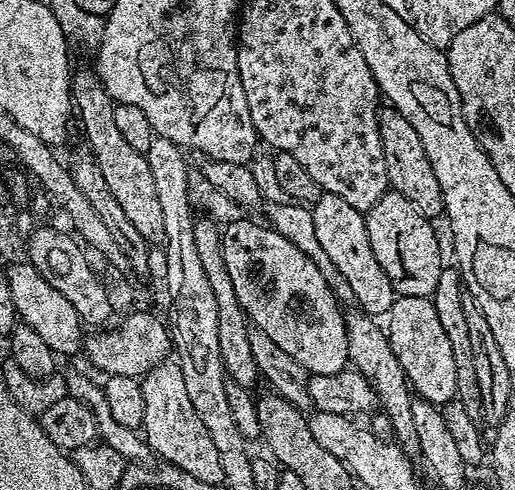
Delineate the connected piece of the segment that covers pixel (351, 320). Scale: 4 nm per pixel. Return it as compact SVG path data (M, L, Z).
M359 309L349 310L344 316L346 333L348 334L348 358L351 366L361 371L376 391L380 398L379 408L388 414L388 423L392 426L395 442L403 447L409 457L419 456L418 432L414 430L414 417L410 413L414 395L408 385L408 379L404 375L402 365L398 365L398 357L394 357L394 349L388 344L388 336L385 328L380 327L373 316L367 315Z

